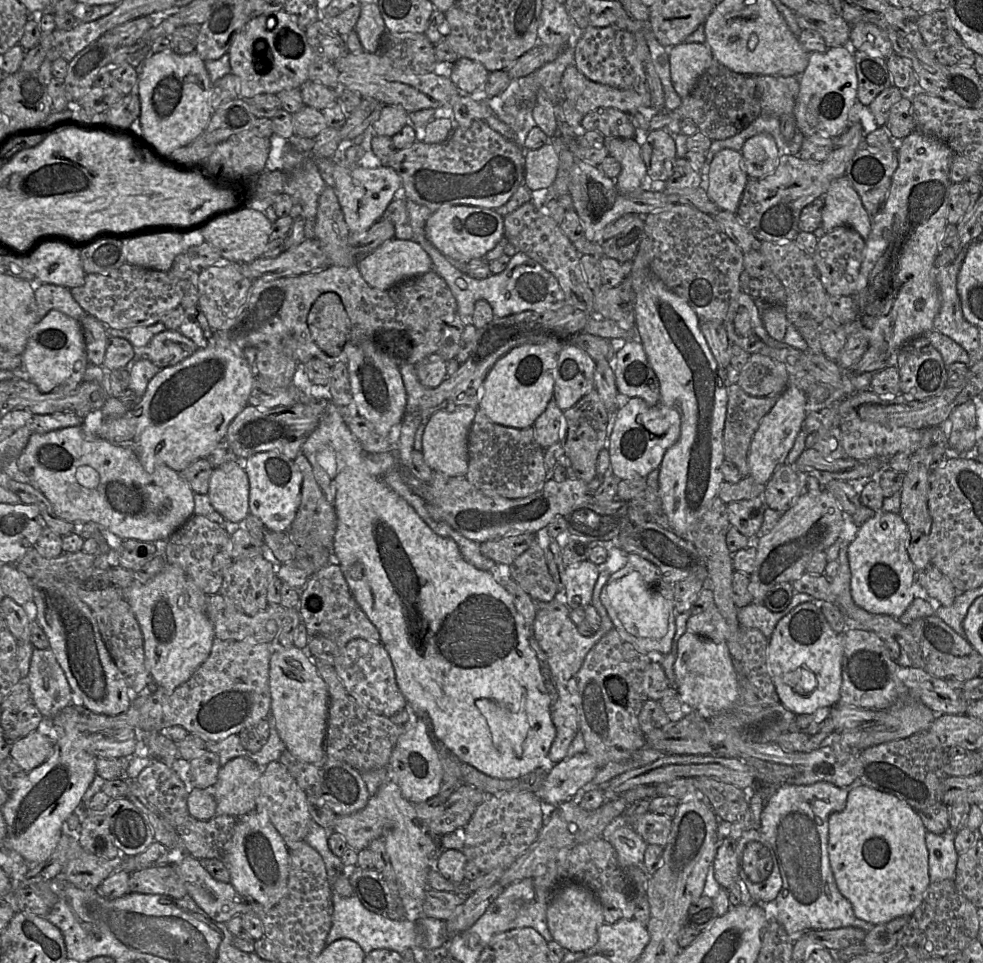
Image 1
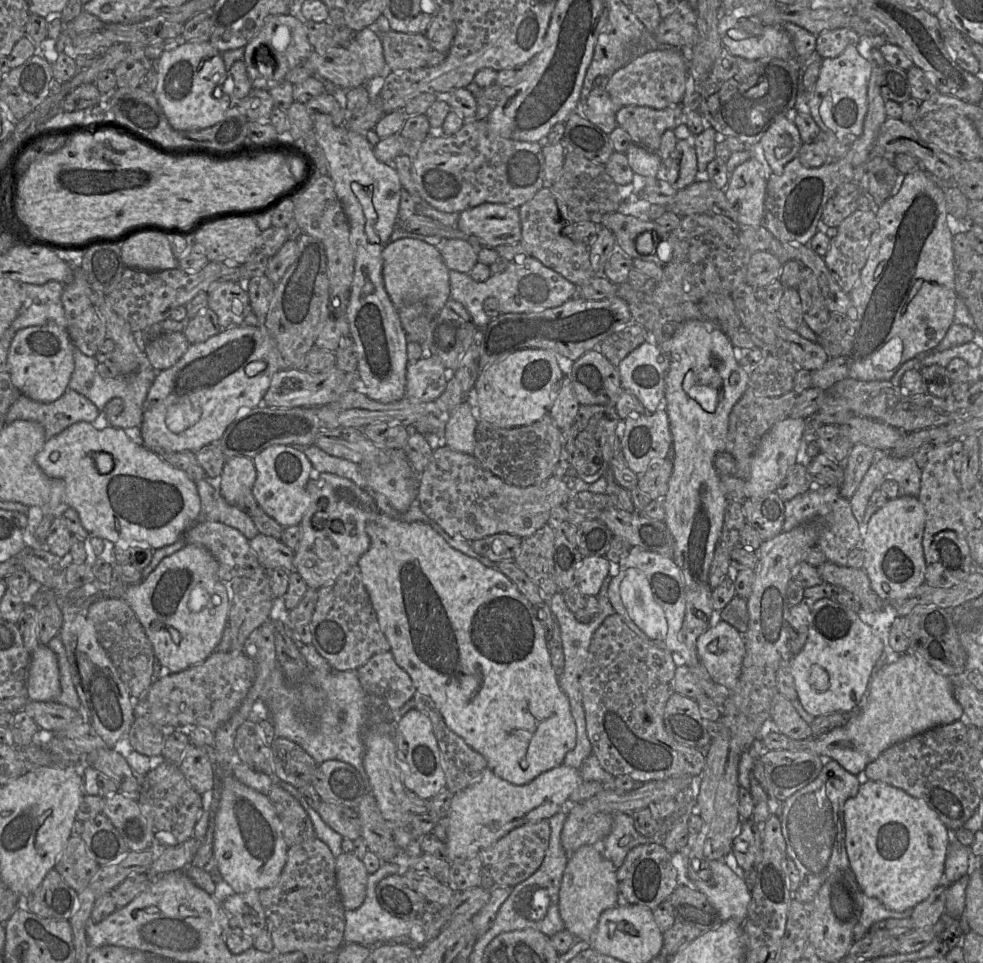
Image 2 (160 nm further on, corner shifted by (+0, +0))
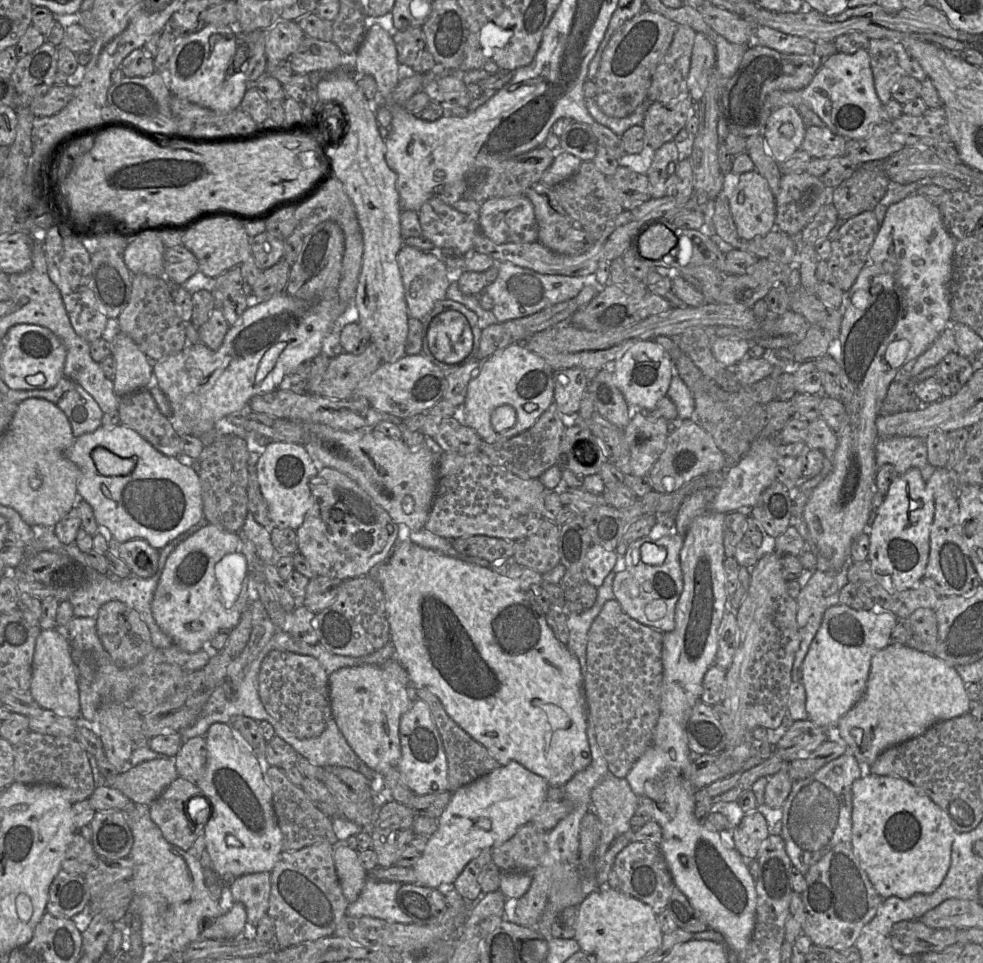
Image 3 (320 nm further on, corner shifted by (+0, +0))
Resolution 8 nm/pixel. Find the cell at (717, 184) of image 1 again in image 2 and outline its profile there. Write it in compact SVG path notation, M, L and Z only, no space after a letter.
M751 157L731 174L724 192L727 200L736 208L742 227L755 227L763 223L768 173L762 157Z

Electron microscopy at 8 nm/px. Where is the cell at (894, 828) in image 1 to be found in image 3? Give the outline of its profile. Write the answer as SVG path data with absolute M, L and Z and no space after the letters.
M870 774L867 777L857 779L852 786L852 838L851 845L853 852L858 858L861 867L866 872L871 884L877 893L884 899L889 897L897 897L899 899L908 899L916 894L930 894L935 891L944 880L950 864L951 850L954 838L958 834L948 815L935 804L927 795L923 794L919 789L907 780L893 776L878 776Z

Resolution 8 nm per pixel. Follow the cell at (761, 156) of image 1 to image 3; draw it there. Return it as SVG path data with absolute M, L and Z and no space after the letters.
M792 105L772 110L764 131L768 151L777 163L787 160L801 148L806 126L797 108Z

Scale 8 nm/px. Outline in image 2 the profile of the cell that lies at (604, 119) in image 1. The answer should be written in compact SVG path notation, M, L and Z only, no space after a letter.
M680 103L664 109L624 106L616 114L617 125L628 132L632 144L649 151L657 151L663 133L673 130L682 119L684 121L684 110Z

